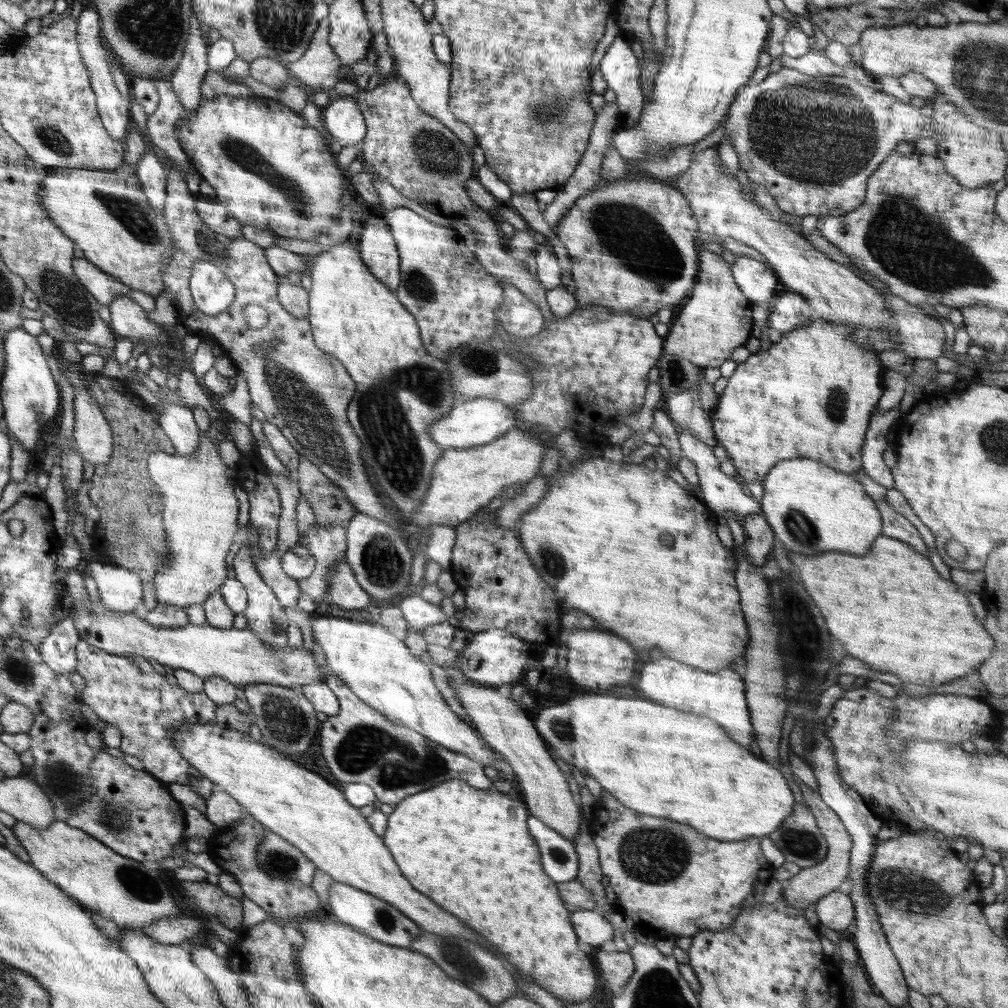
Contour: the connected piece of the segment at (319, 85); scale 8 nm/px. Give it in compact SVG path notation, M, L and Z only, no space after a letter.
M322 19L306 52L296 62L286 66L290 76L318 91L326 91L339 82L338 70L342 64L330 46L329 30L328 20Z

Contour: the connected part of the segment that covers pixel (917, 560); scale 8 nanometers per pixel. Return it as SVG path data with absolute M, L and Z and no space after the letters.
M880 536L870 552L866 556L852 556L852 554L840 554L840 552L826 552L826 554L820 554L820 556L800 556L800 554L794 554L785 548L787 557L791 562L794 562L794 566L800 570L800 578L802 578L802 584L806 586L810 598L814 600L814 604L820 608L820 612L824 614L824 620L826 620L826 628L830 630L830 634L840 640L844 644L844 650L852 656L858 656L860 660L864 660L868 666L872 666L874 670L882 670L882 672L890 672L890 674L896 674L901 678L903 682L910 682L912 684L921 684L922 686L935 686L938 687L941 684L949 683L954 678L959 678L972 672L972 670L978 670L982 662L988 660L992 656L992 650L994 650L994 639L986 632L983 627L984 623L978 621L974 617L974 611L968 603L968 599L963 591L960 591L958 585L954 584L952 580L944 580L938 576L938 572L932 568L930 560L916 554L908 544L900 542L900 540L894 540L894 538L886 538L886 536Z

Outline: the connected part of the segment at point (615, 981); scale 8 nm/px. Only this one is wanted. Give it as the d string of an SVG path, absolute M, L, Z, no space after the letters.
M601 950L596 955L596 962L600 967L600 976L608 982L608 986L614 994L621 992L621 988L635 971L635 962L629 952L606 953Z

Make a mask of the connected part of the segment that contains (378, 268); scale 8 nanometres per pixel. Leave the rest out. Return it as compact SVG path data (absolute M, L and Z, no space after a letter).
M382 215L363 221L361 233L356 238L362 262L367 269L390 290L395 291L400 282L399 253L389 225Z

